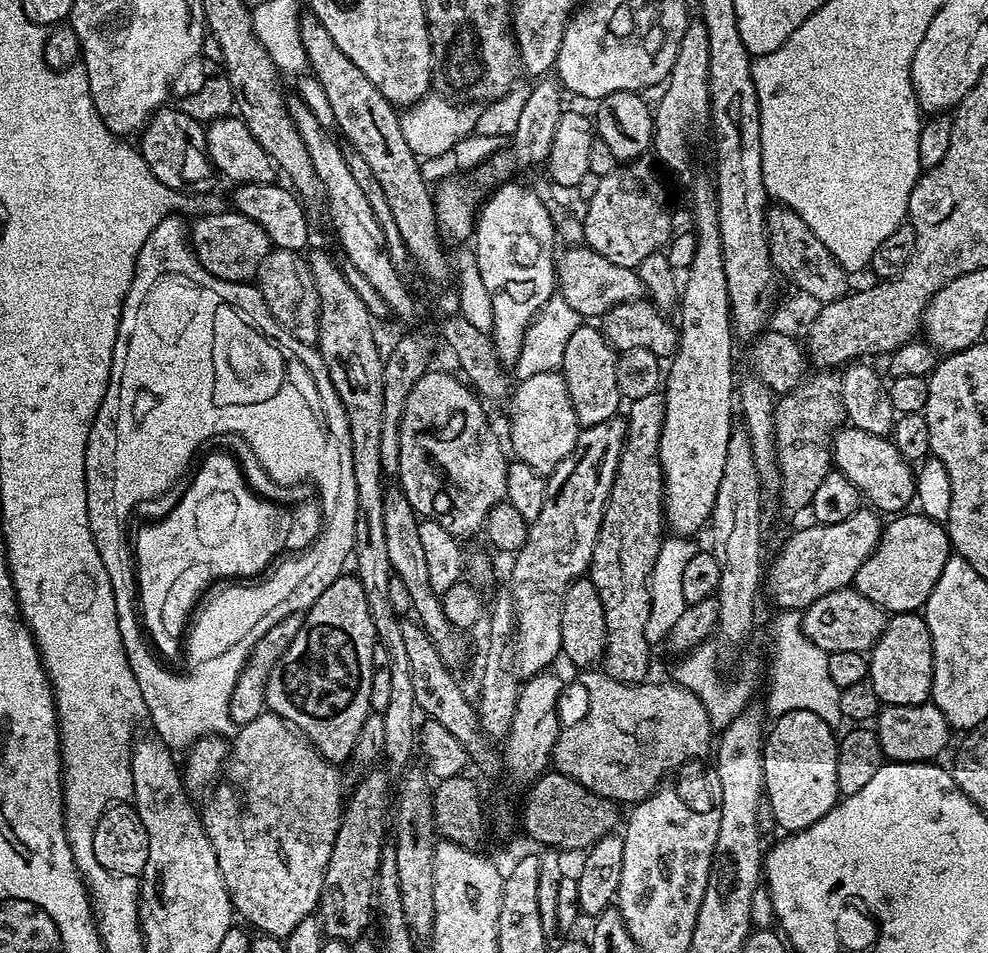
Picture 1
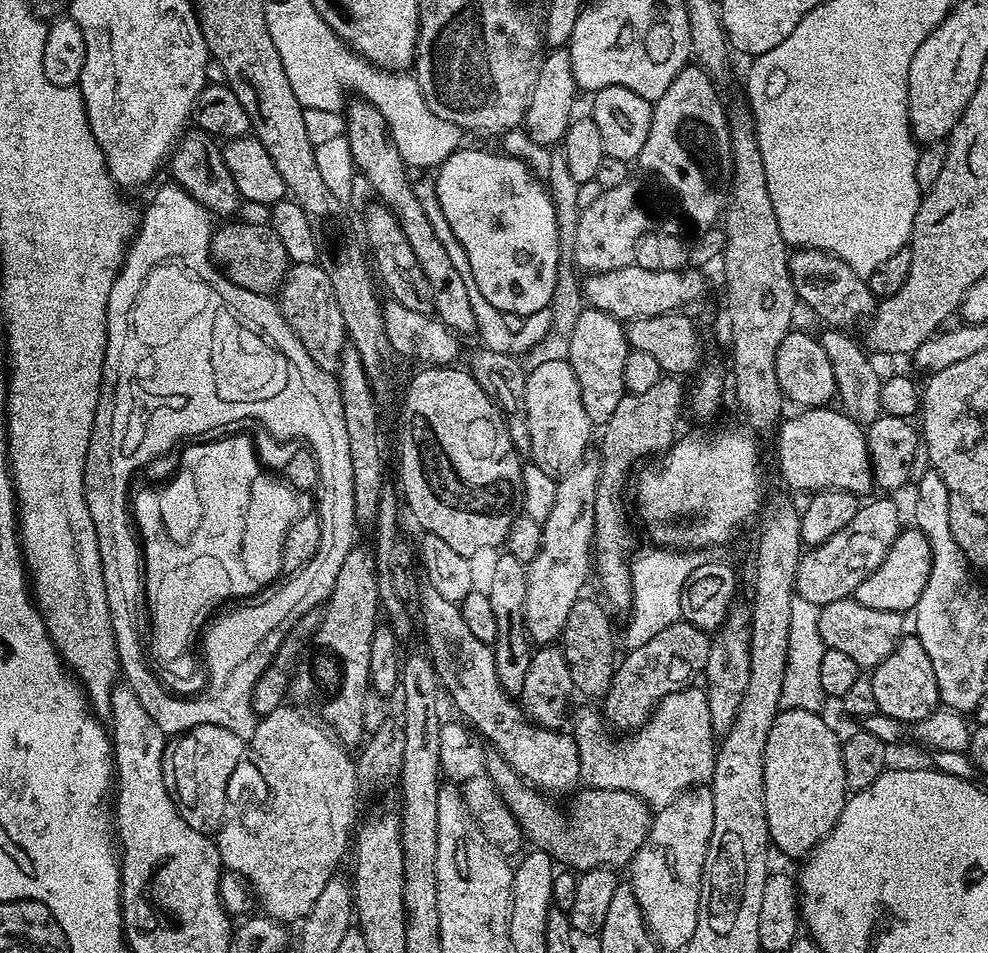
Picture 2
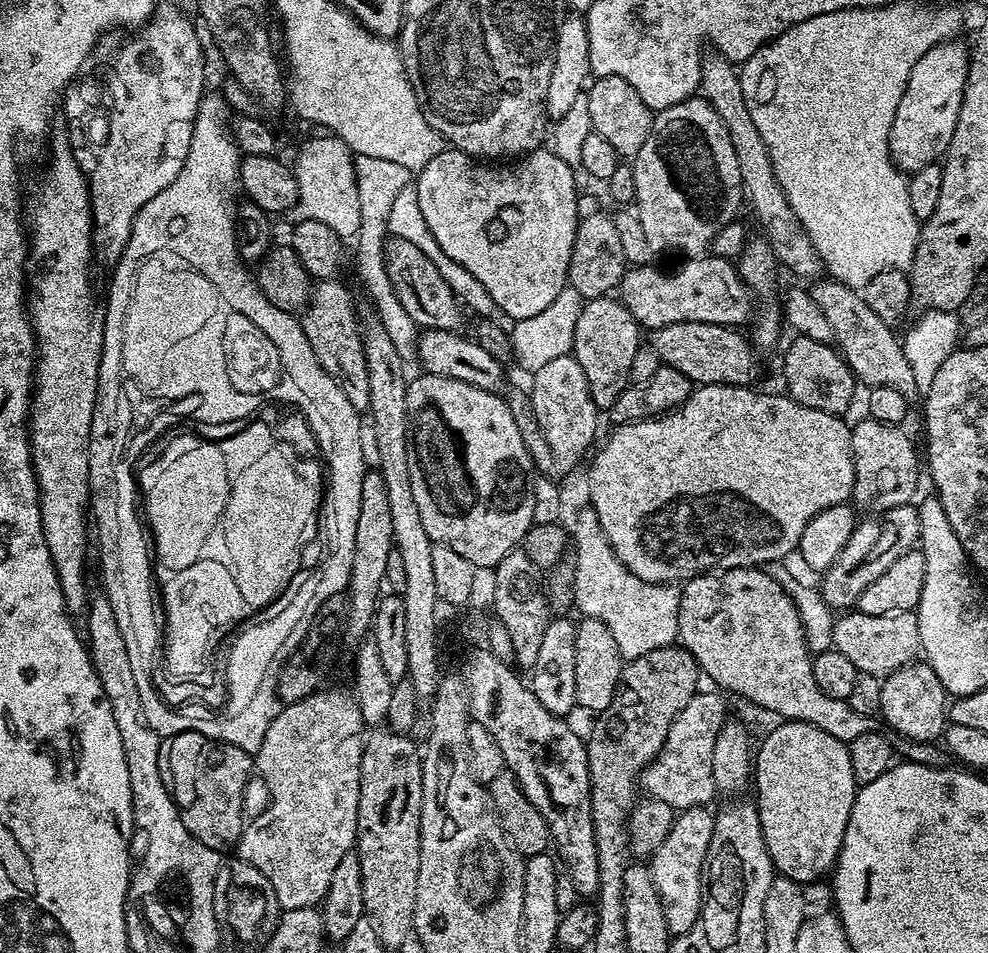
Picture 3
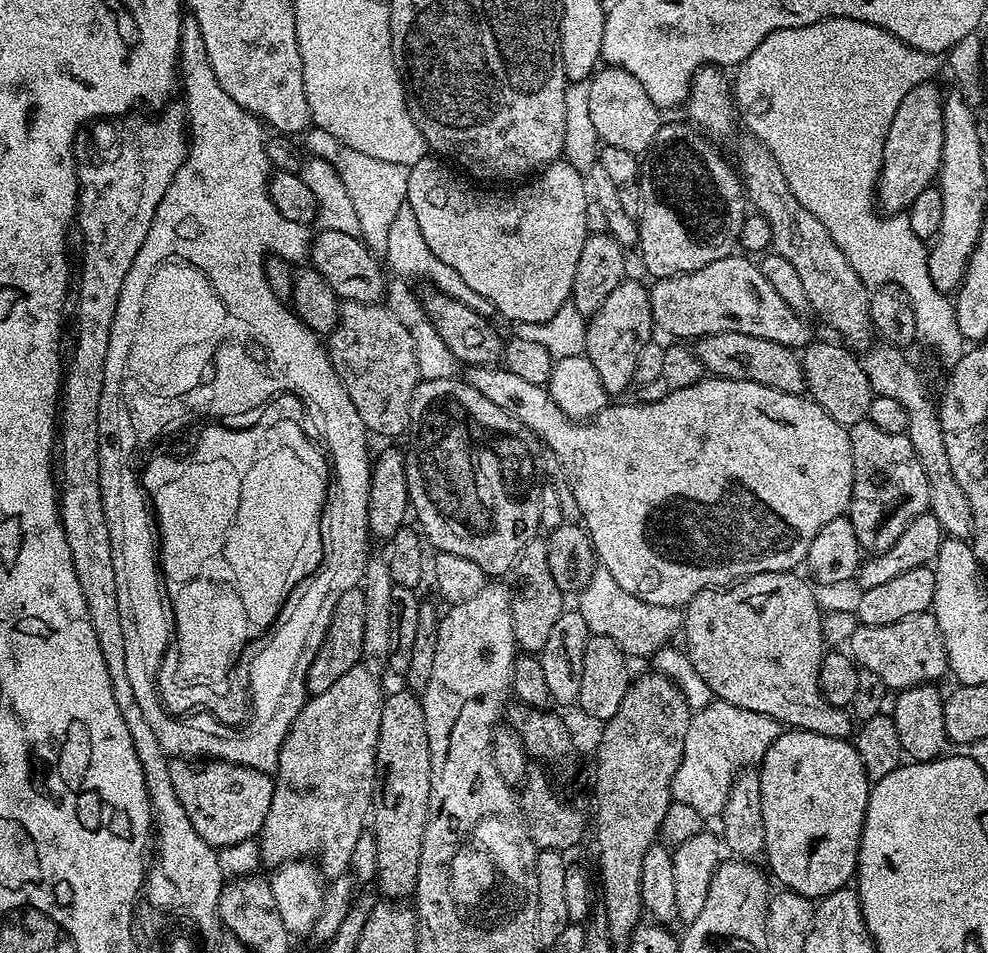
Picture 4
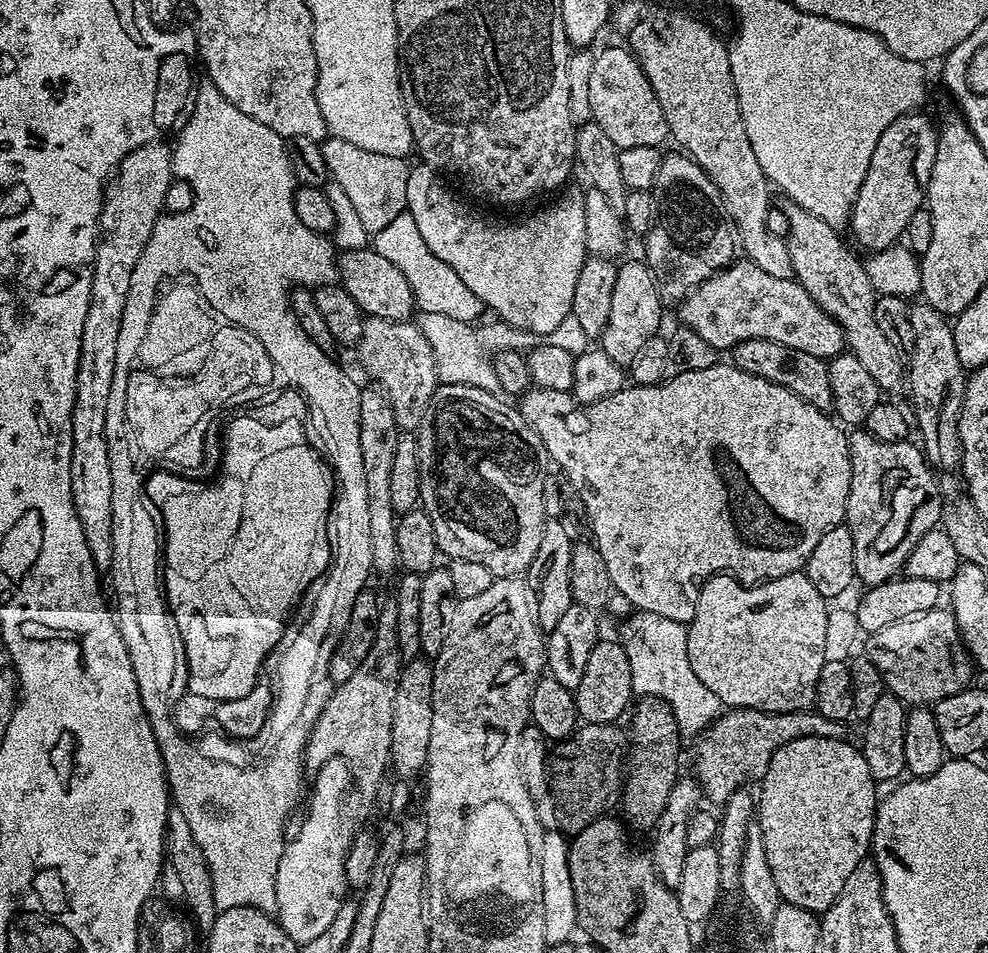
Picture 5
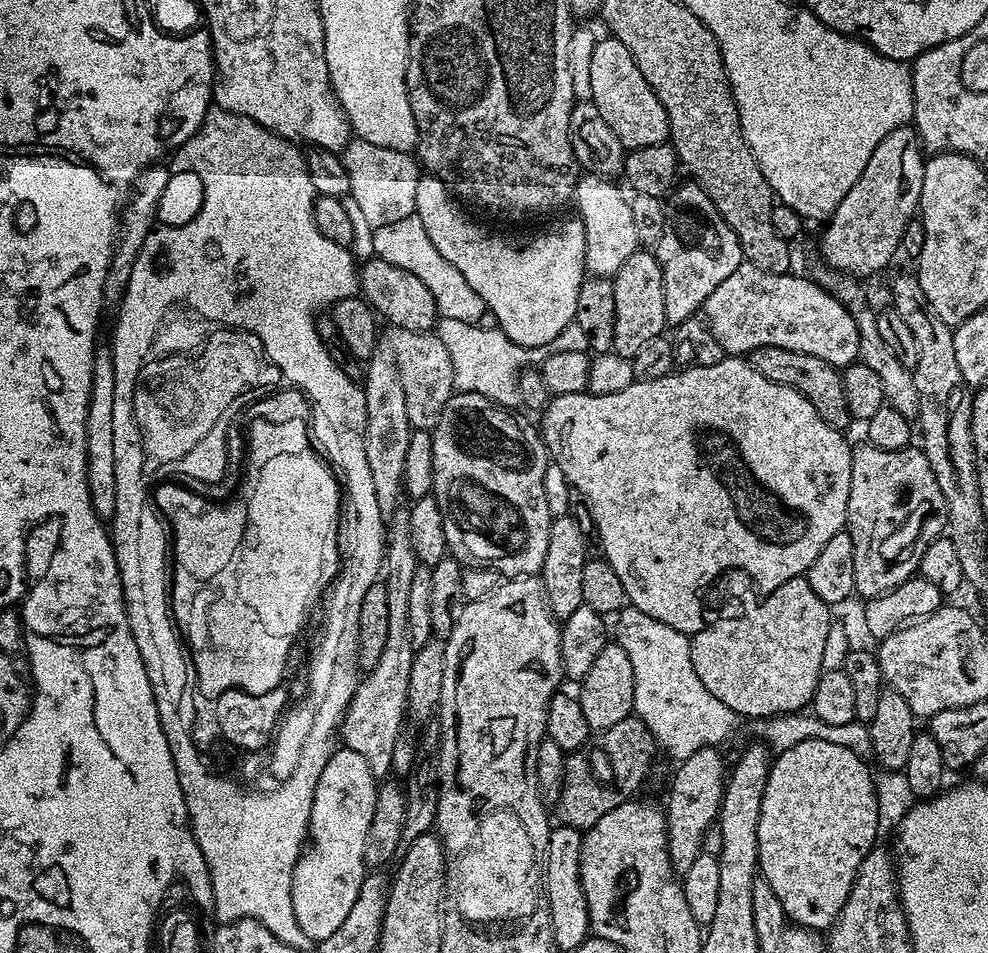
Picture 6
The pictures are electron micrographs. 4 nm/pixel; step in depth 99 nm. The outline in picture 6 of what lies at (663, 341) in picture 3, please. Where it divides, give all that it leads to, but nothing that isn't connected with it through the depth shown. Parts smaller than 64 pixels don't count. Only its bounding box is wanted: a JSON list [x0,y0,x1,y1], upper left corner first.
[748,346,850,429]

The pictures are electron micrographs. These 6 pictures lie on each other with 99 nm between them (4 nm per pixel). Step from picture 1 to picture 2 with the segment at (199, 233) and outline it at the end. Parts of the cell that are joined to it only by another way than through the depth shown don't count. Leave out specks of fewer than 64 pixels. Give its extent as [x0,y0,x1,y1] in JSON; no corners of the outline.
[208,222,290,297]

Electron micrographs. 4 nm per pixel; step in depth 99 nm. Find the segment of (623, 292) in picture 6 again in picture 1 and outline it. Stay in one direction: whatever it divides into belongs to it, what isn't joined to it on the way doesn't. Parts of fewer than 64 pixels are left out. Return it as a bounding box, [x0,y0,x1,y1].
[560,323,622,429]

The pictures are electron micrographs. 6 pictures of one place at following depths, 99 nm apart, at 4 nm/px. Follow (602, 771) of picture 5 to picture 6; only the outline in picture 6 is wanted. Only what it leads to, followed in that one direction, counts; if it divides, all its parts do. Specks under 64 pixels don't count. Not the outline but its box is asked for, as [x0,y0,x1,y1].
[554,714,658,830]

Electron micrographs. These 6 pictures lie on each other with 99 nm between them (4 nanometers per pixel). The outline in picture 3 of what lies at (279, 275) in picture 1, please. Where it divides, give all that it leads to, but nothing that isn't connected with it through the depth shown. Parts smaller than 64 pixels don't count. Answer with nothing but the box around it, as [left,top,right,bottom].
[299,279,370,410]

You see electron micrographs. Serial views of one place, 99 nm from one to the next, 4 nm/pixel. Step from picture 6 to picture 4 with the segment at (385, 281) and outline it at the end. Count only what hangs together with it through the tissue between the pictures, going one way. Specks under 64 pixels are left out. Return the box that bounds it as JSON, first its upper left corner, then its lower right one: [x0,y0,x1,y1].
[310,228,386,304]

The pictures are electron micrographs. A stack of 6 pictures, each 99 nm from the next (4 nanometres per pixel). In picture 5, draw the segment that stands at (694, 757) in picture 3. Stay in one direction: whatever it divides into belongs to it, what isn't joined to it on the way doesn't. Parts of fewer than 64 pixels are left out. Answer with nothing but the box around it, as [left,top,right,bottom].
[694,708,845,806]

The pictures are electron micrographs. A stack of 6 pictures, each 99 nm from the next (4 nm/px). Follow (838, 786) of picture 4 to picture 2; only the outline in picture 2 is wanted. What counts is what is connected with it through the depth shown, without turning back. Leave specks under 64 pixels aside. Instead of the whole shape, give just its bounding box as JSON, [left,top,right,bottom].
[764,708,849,857]

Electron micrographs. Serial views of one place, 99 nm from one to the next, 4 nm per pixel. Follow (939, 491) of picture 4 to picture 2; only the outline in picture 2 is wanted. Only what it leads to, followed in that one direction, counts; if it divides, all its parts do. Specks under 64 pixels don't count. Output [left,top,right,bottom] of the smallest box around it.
[788,248,874,330]

